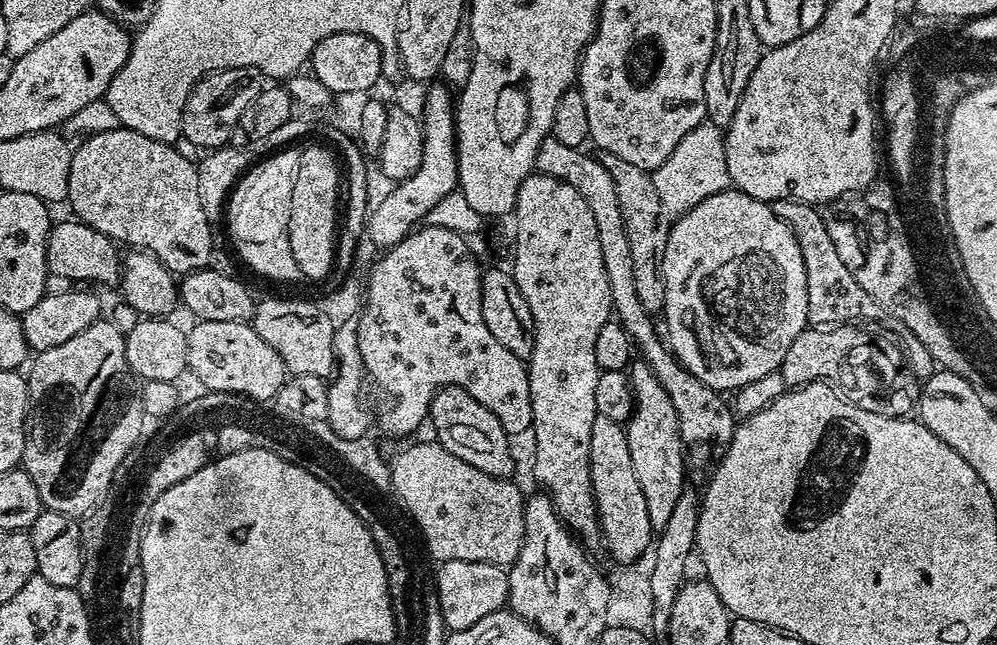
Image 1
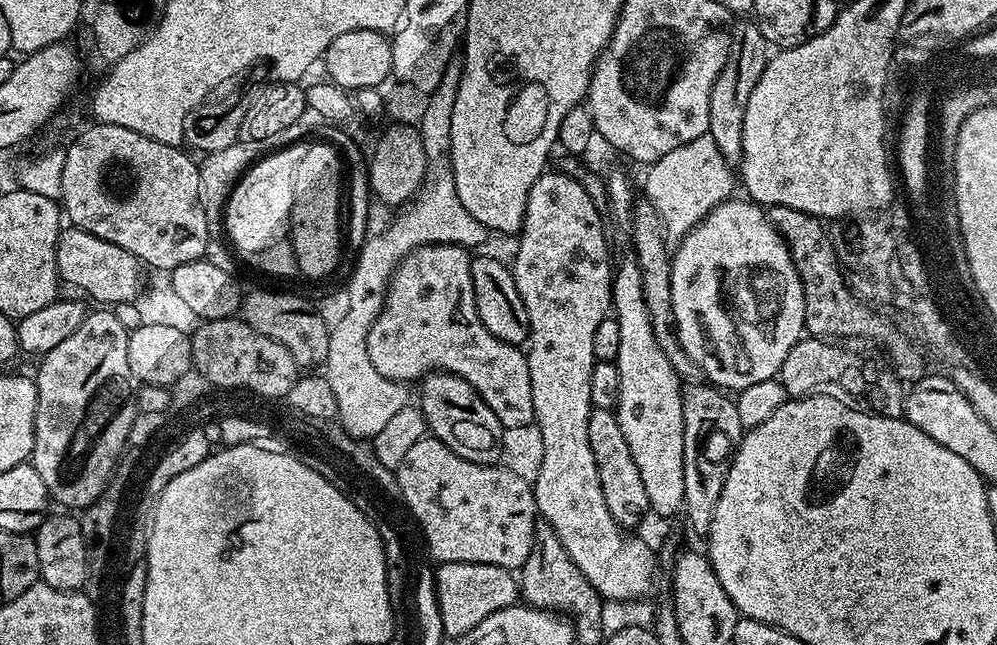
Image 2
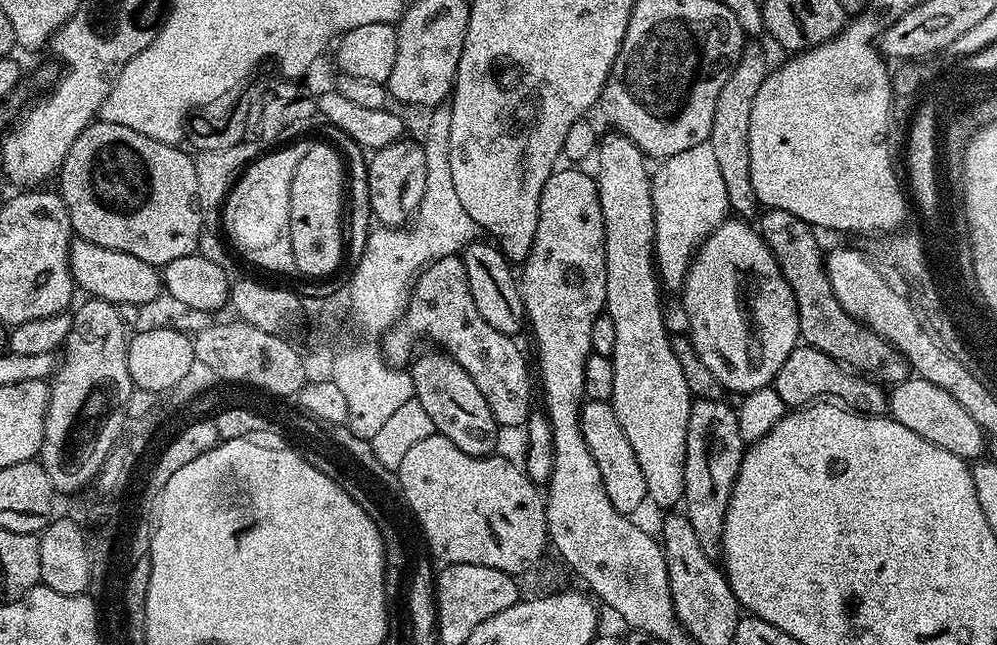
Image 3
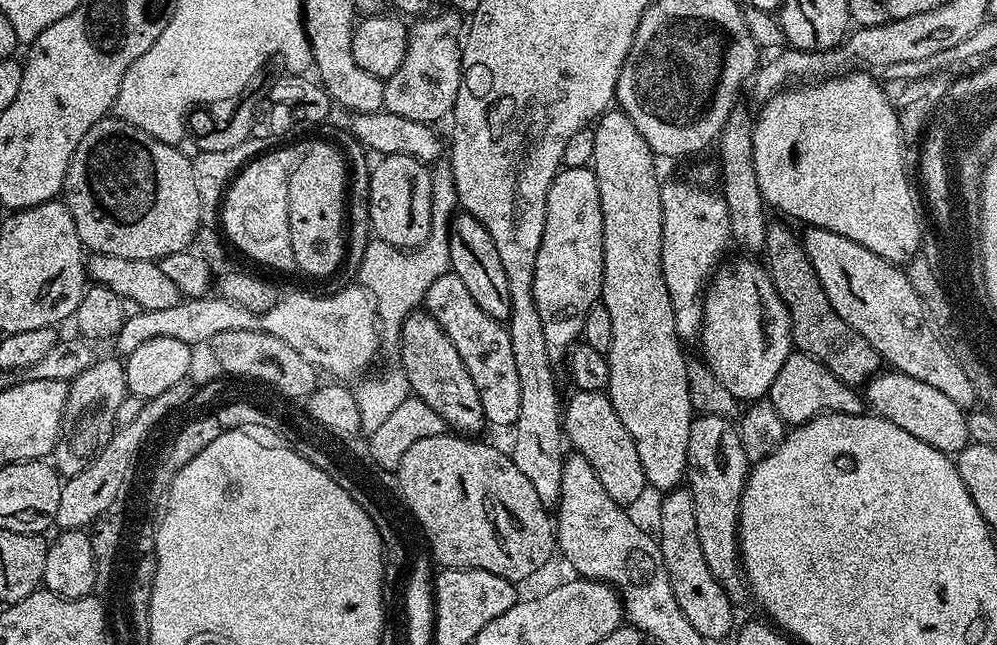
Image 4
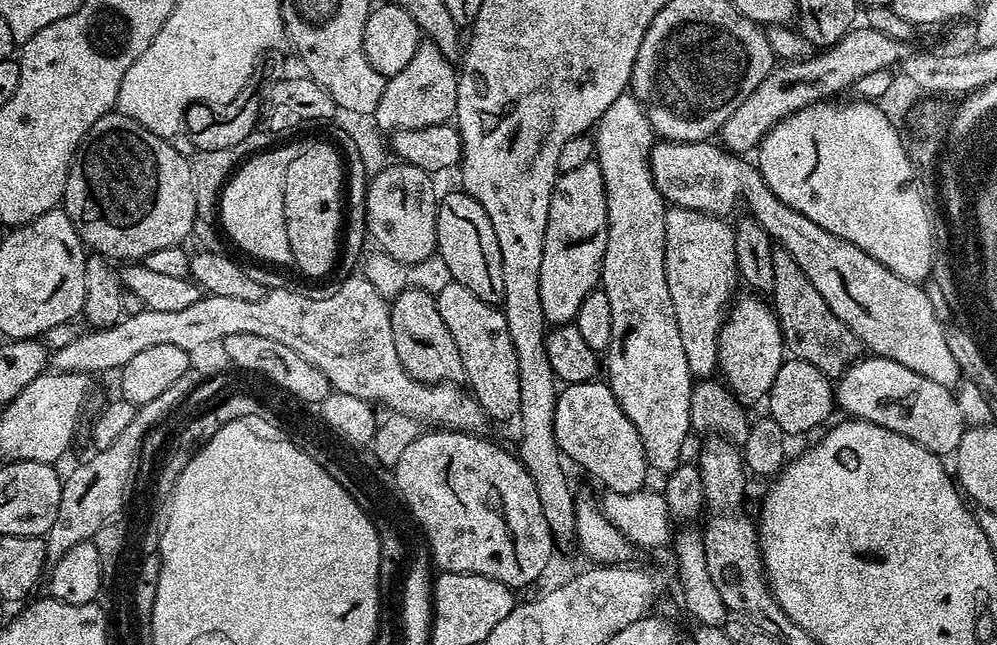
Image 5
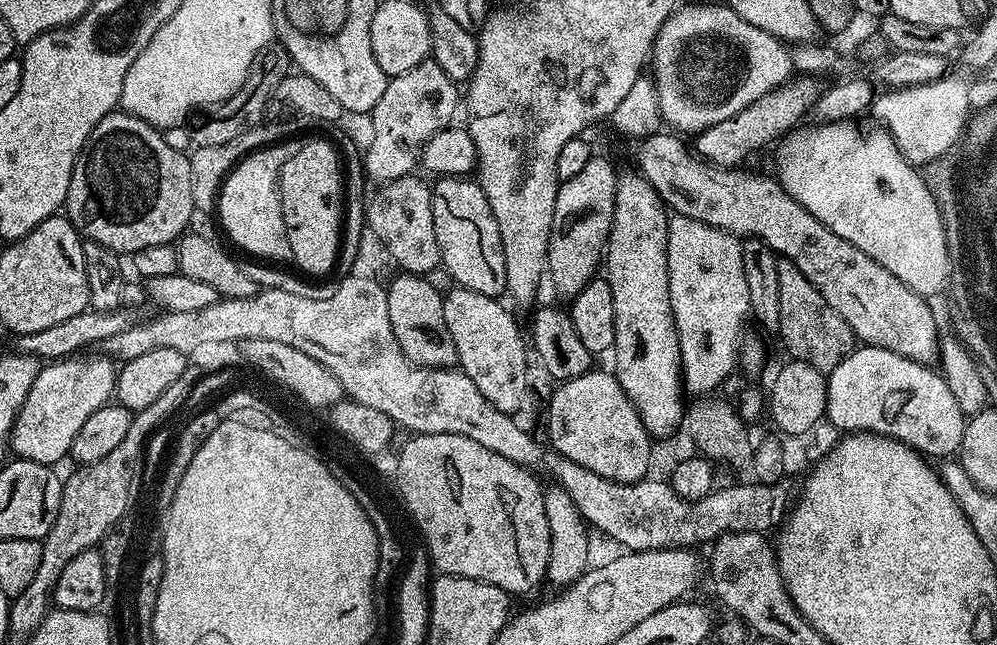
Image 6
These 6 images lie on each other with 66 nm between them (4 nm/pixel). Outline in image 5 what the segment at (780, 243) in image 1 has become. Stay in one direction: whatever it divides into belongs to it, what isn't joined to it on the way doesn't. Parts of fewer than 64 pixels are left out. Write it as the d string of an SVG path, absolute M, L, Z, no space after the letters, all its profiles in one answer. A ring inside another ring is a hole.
M747 294L727 309L724 325L718 338L718 365L723 383L732 389L745 405L752 406L755 400L763 401L774 382L774 374L784 364L786 349L780 323L767 299L756 294Z

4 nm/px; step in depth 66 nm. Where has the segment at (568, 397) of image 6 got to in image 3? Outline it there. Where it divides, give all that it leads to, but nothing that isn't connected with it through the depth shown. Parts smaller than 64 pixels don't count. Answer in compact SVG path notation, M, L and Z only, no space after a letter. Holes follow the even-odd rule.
M588 400L580 406L580 425L582 438L586 438L586 446L590 446L594 462L598 462L598 471L602 473L606 495L610 502L614 502L614 510L636 514L632 512L638 511L648 500L646 478L642 478L642 466L638 466L638 458L634 458L634 450L630 447L622 426L618 426L618 414L614 414L609 401Z

